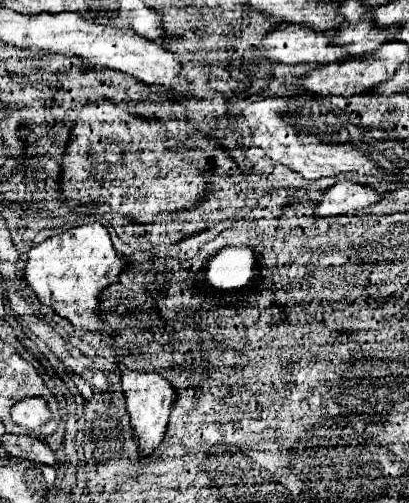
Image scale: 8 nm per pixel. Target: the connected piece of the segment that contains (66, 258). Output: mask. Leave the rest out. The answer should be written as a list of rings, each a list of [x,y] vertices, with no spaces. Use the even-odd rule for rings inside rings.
[[[94,222],[64,230],[62,236],[50,236],[34,246],[28,252],[24,278],[42,304],[68,318],[76,328],[108,332],[110,328],[100,320],[98,298],[106,284],[118,280],[118,274],[124,270],[124,266],[126,262],[114,250],[108,230],[100,222]]]

